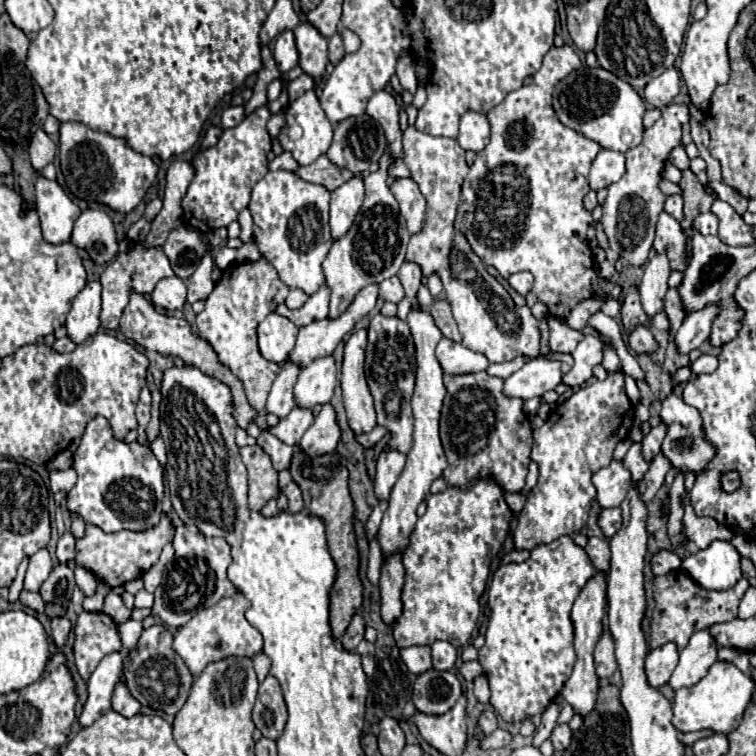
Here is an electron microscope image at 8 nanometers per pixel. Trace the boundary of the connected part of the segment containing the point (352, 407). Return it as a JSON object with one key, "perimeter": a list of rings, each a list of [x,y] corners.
{"perimeter":[[[367,328],[355,330],[345,342],[343,366],[341,366],[341,388],[343,404],[347,410],[349,426],[353,432],[371,432],[377,426],[373,398],[365,382],[363,360],[367,346]]]}

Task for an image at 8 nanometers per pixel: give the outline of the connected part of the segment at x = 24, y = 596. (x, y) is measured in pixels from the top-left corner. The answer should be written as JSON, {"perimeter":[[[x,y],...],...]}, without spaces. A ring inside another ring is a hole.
{"perimeter":[[[23,590],[19,600],[21,600],[23,606],[29,606],[29,608],[35,608],[35,610],[43,612],[43,600],[41,600],[39,592],[27,592],[27,590]]]}

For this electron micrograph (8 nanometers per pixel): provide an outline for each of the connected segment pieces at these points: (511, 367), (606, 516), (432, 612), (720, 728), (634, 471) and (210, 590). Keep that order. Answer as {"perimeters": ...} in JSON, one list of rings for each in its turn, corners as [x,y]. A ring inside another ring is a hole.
{"perimeters":[[[[519,356],[519,358],[515,358],[515,360],[511,360],[511,362],[491,364],[491,366],[487,368],[487,374],[489,374],[489,376],[497,376],[497,378],[503,378],[503,380],[505,380],[505,378],[509,378],[513,372],[517,372],[517,370],[521,369],[527,360],[529,360],[529,358]]],[[[605,508],[601,510],[601,518],[599,518],[599,526],[603,528],[605,536],[613,536],[621,526],[617,526],[621,522],[621,508]]],[[[479,480],[467,492],[447,488],[427,498],[427,512],[411,534],[411,550],[403,552],[403,614],[393,628],[399,648],[433,644],[435,640],[451,642],[455,648],[469,644],[481,614],[479,598],[487,586],[487,568],[509,532],[511,510],[501,492],[497,482]]],[[[715,662],[707,676],[701,678],[691,688],[681,688],[675,692],[673,700],[673,724],[681,732],[697,732],[697,730],[713,730],[721,734],[733,732],[737,724],[741,724],[741,716],[753,700],[755,682],[751,676],[743,674],[729,662]]],[[[631,444],[631,448],[627,450],[627,454],[623,458],[623,464],[631,472],[633,482],[643,478],[643,474],[649,470],[649,462],[641,454],[641,444]]],[[[177,524],[173,546],[175,558],[171,564],[167,564],[163,572],[163,580],[155,590],[155,604],[151,612],[153,616],[159,616],[165,626],[179,628],[187,624],[195,616],[195,612],[211,608],[221,598],[233,596],[237,588],[227,578],[227,568],[233,562],[233,558],[225,538],[209,538],[203,536],[191,524]]]]}

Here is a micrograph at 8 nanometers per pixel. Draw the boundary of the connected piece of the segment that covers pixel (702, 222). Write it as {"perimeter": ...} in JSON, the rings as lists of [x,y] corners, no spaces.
{"perimeter":[[[705,212],[705,214],[701,214],[701,216],[695,218],[695,228],[697,228],[703,236],[707,236],[707,234],[717,234],[717,226],[719,226],[719,220],[717,220],[717,216],[715,216],[713,212]]]}

